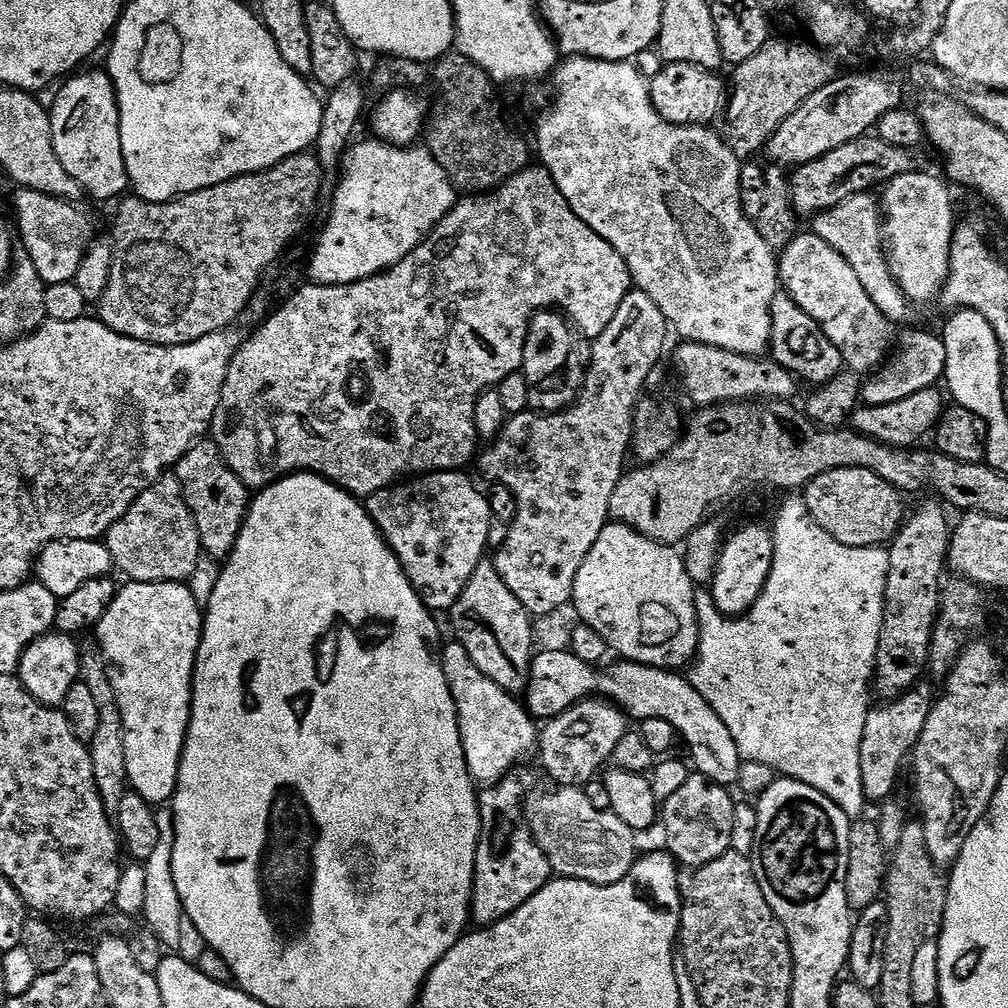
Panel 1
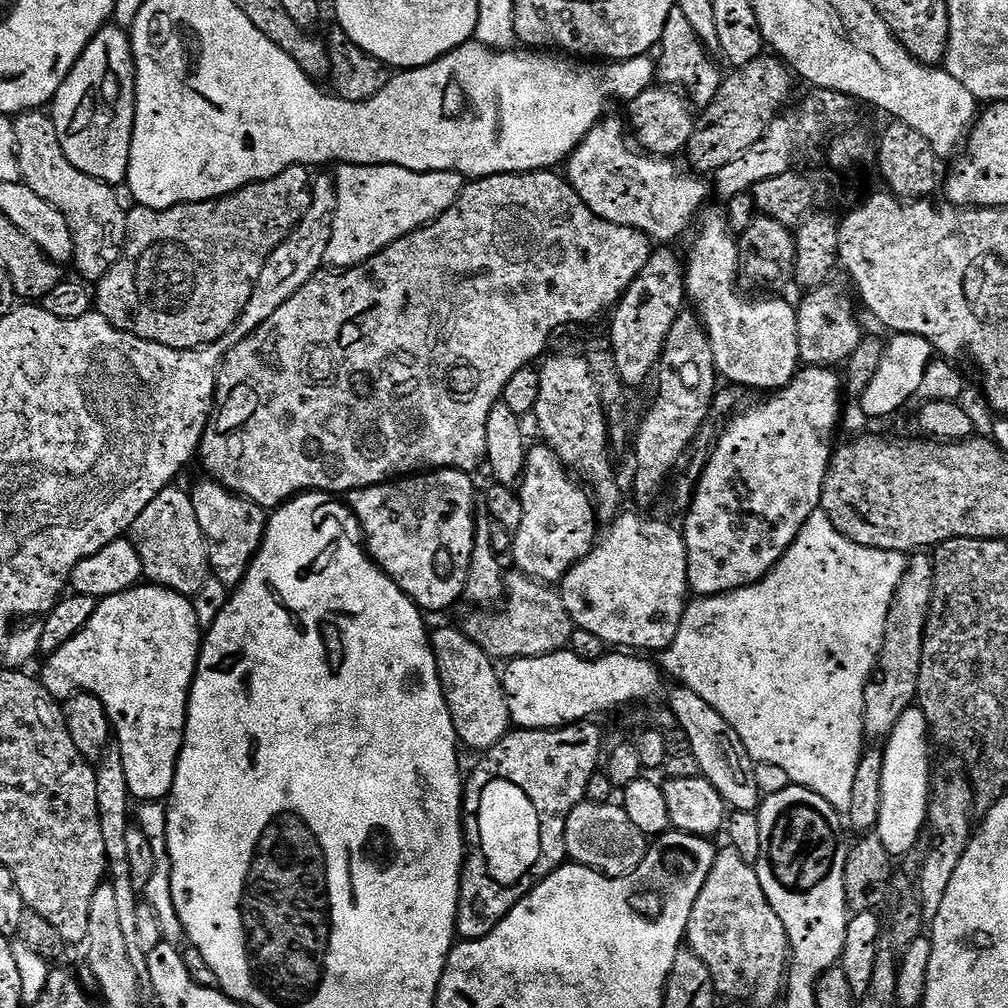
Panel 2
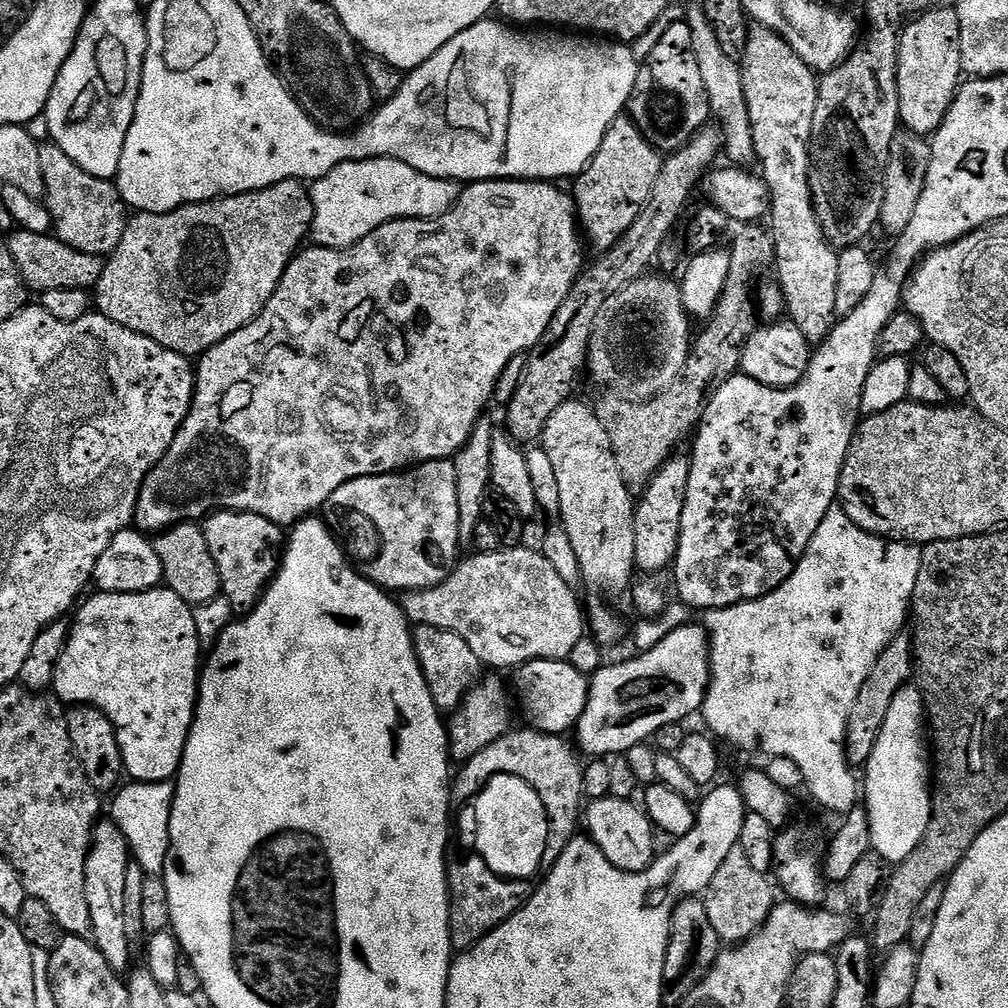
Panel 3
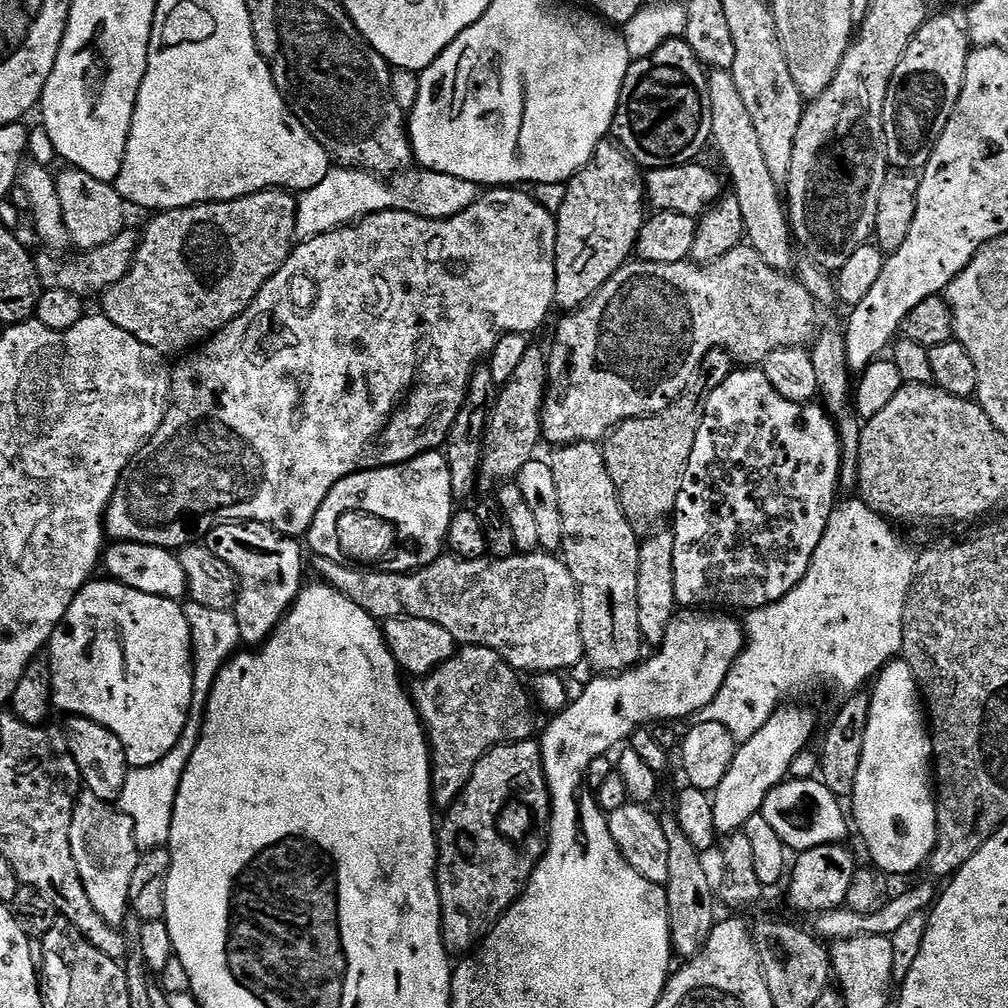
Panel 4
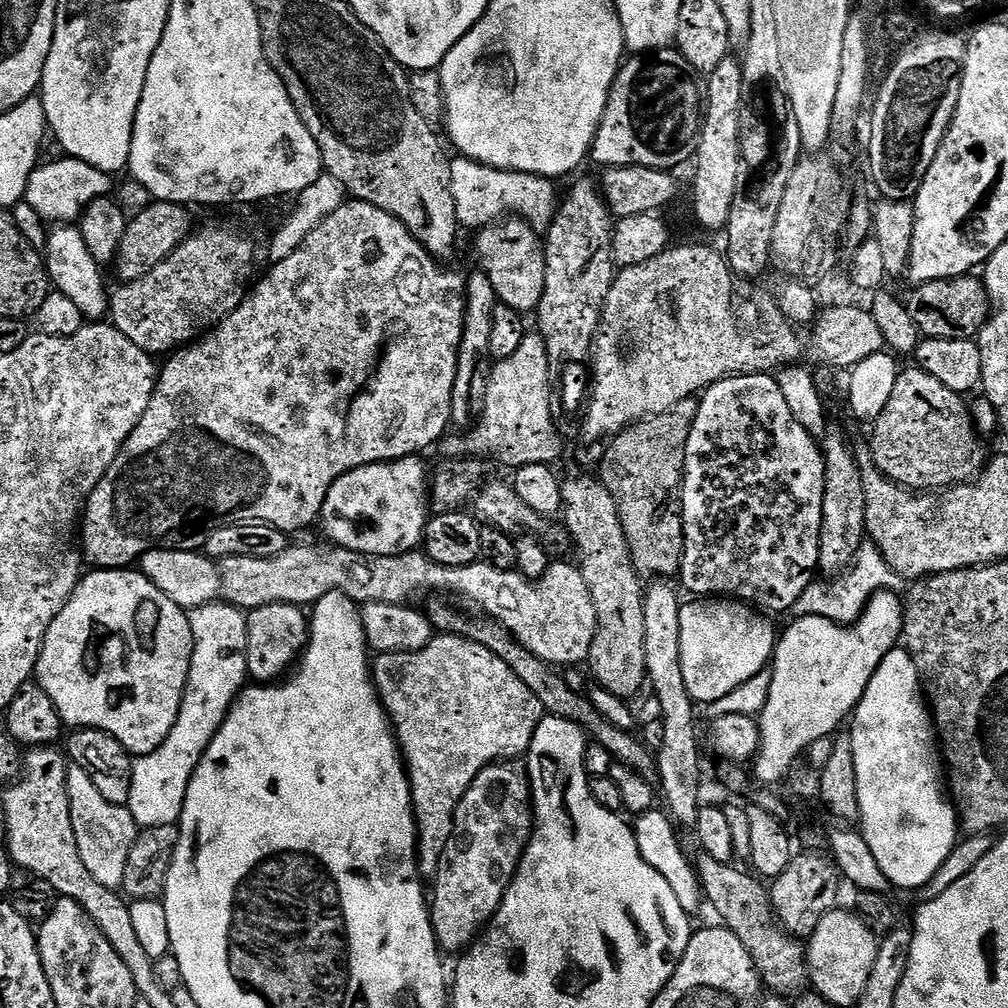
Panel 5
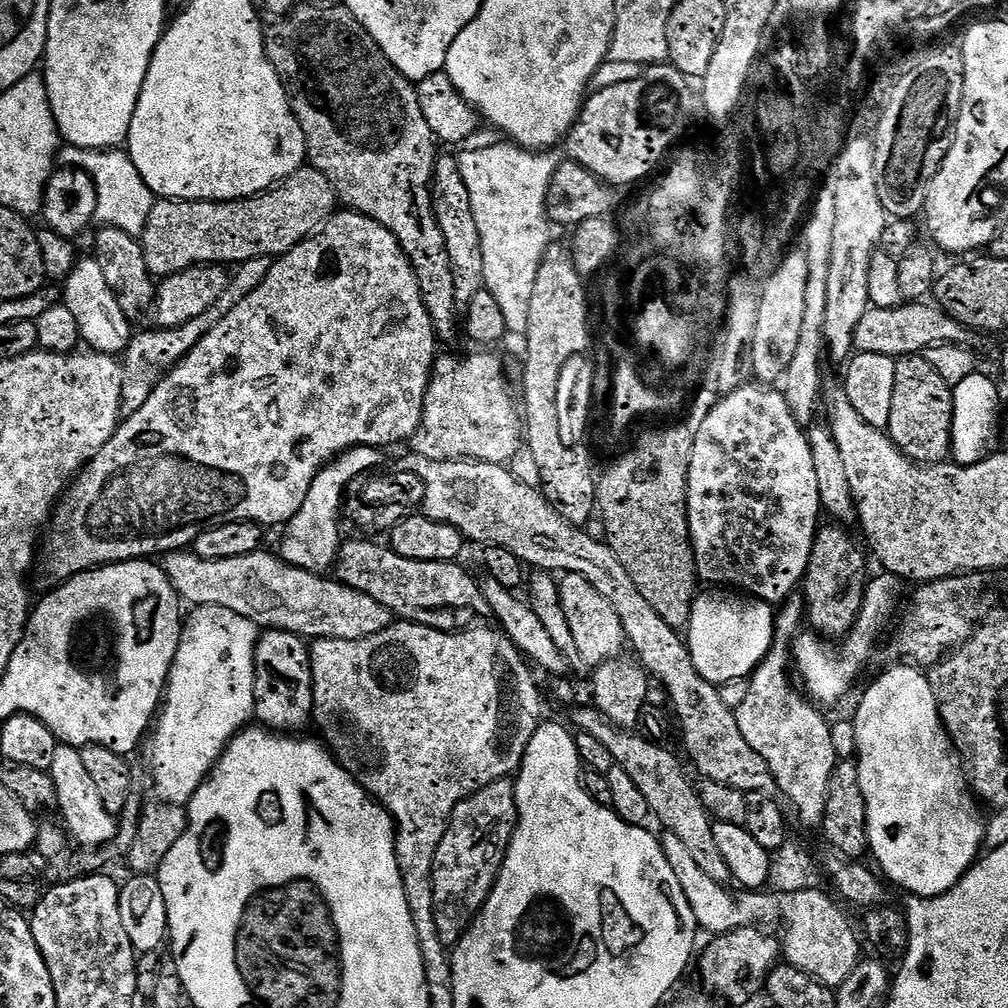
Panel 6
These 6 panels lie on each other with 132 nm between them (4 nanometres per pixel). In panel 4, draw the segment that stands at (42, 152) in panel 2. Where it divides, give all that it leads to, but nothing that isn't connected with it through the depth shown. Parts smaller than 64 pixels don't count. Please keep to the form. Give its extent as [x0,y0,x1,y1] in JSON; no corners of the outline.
[56,166,126,252]

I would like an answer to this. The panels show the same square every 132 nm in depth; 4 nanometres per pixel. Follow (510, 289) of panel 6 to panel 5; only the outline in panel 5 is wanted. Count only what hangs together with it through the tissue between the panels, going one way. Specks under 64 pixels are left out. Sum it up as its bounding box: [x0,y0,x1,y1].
[448,158,558,230]

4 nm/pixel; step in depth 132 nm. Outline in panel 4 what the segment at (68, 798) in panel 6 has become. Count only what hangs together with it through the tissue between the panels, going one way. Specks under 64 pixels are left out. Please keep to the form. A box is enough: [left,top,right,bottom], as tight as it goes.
[70,790,142,925]

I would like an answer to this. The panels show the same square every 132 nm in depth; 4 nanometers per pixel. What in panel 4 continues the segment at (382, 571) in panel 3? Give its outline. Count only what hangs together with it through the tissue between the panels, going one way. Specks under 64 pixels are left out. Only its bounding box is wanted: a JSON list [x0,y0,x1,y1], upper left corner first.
[322,450,454,572]

